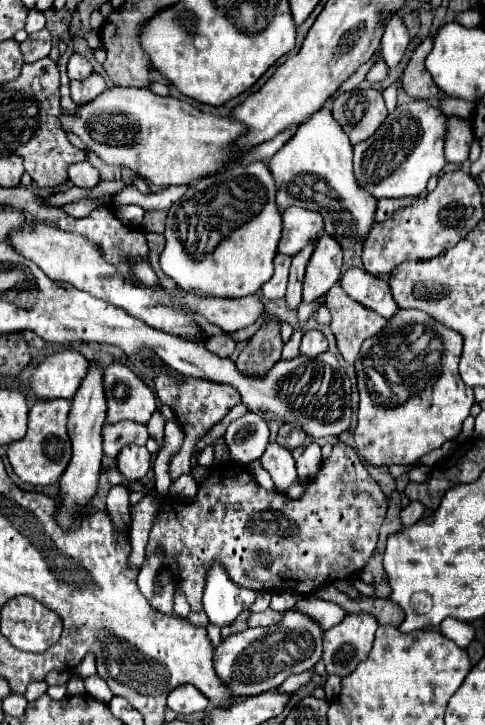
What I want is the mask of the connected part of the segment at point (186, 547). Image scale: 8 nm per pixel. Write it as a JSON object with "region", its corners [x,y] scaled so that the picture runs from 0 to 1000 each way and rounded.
{"region":[[[693,612],[685,626],[664,637],[656,654],[631,668],[627,681],[610,690],[594,687],[590,681],[536,673],[524,657],[491,640],[462,640],[441,646],[433,657],[412,668],[408,681],[396,692],[334,692],[334,703],[326,706],[313,726],[301,761],[313,761],[322,756],[338,761],[338,786],[346,786],[359,800],[367,797],[367,814],[384,819],[400,844],[416,841],[421,794],[441,772],[454,772],[474,797],[499,811],[515,811],[528,817],[594,814],[627,822],[635,817],[647,819],[656,811],[689,800],[726,797],[730,789],[755,783],[775,756],[779,731],[788,726],[796,703],[800,692],[792,679],[759,654],[730,618],[722,618],[718,612]]]}

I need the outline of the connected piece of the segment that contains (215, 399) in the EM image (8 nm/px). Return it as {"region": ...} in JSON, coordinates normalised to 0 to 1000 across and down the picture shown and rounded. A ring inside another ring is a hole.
{"region":[[[334,505],[326,510],[326,519],[318,521],[318,535],[322,535],[322,543],[326,543],[330,554],[346,557],[359,566],[363,582],[371,585],[371,590],[379,596],[379,610],[375,610],[371,621],[351,632],[351,643],[346,643],[351,659],[359,665],[367,657],[392,654],[396,640],[388,634],[388,623],[400,621],[404,610],[425,596],[433,596],[437,588],[449,585],[495,554],[495,543],[474,530],[437,530],[429,524],[404,524],[396,519],[375,519],[375,524],[367,524],[359,519],[346,519],[346,508],[342,505]]]}

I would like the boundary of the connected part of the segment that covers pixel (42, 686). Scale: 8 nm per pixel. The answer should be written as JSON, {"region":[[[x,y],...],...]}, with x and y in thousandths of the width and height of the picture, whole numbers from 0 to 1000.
{"region":[[[70,938],[70,941],[62,941],[58,949],[54,949],[54,963],[58,963],[58,968],[78,966],[82,957],[95,954],[95,949],[99,949],[99,943],[95,943],[91,938]]]}

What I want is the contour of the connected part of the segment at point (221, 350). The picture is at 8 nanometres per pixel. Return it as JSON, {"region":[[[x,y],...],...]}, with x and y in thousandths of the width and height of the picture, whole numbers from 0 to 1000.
{"region":[[[458,458],[458,461],[449,461],[449,463],[433,463],[433,469],[429,469],[429,474],[425,474],[425,480],[429,480],[433,486],[454,488],[458,494],[474,491],[478,483],[482,483],[482,477],[487,477],[487,472],[482,472],[478,461],[466,461],[466,458]]]}

